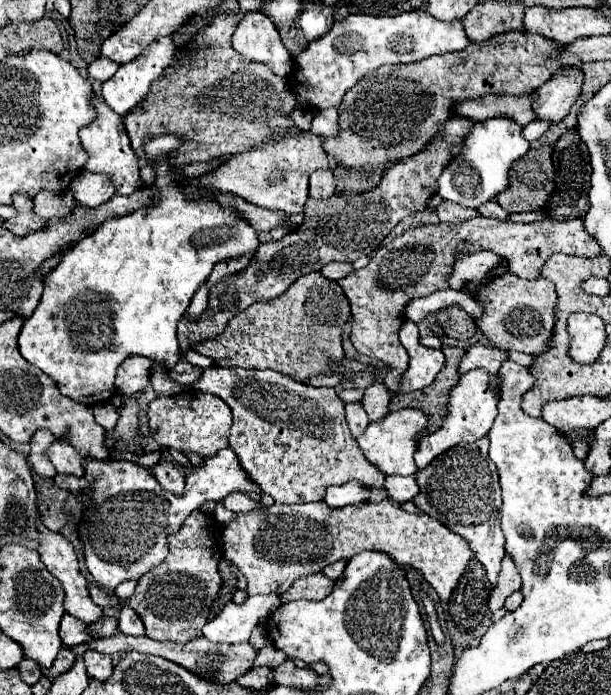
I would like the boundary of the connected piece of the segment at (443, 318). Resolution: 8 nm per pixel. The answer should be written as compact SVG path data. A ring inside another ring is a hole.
M448 306L436 312L436 320L442 324L444 334L454 340L468 340L476 334L472 318L458 306Z

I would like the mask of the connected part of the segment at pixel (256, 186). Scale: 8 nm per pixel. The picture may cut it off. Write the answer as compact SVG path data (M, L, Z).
M290 128L278 140L270 140L258 148L230 156L212 174L204 174L200 178L200 186L218 192L230 192L254 206L274 208L290 216L302 212L304 202L308 200L308 176L318 168L328 168L328 156L322 150L322 138L306 130Z

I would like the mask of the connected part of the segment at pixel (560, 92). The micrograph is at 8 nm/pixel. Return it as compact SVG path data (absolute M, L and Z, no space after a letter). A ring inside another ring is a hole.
M576 66L562 68L556 72L542 88L538 88L538 100L534 102L534 112L542 120L552 120L554 124L562 122L570 112L570 106L580 96L584 82L584 72Z

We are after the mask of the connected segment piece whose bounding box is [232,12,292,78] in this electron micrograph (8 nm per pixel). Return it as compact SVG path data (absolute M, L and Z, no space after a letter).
M260 12L244 14L232 36L232 46L242 56L266 64L272 72L286 78L292 70L292 58L284 48L272 20Z

